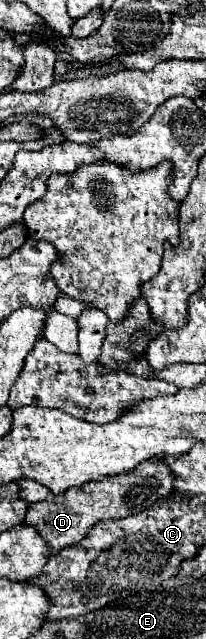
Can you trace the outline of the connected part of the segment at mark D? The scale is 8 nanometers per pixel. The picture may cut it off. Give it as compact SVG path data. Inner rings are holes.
M157 455L153 459L147 459L145 463L139 463L133 471L125 471L125 475L111 475L99 479L97 483L83 483L81 487L67 489L57 497L53 495L41 503L31 503L25 523L35 525L37 531L51 545L51 553L57 553L63 547L81 541L97 521L121 519L141 513L157 499L167 497L171 491L173 473L169 471L169 465L163 461L163 455Z

